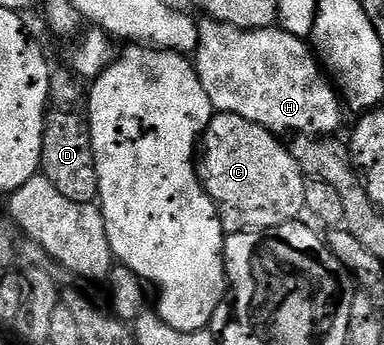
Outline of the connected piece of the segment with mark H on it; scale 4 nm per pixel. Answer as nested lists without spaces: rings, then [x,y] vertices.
[[[209,17],[203,21],[199,23],[200,39],[194,51],[194,65],[198,80],[202,80],[202,88],[206,88],[206,96],[210,96],[213,111],[242,116],[242,120],[250,120],[277,136],[332,136],[337,133],[336,129],[344,122],[345,107],[320,59],[305,39],[283,28],[239,30]]]

